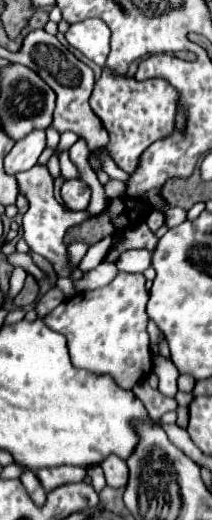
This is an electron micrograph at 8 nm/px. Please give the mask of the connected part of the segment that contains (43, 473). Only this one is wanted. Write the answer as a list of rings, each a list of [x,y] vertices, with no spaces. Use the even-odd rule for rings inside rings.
[[[58,466],[58,468],[42,468],[36,472],[42,488],[46,492],[70,484],[70,482],[82,482],[86,476],[84,468],[76,468],[76,466]]]

